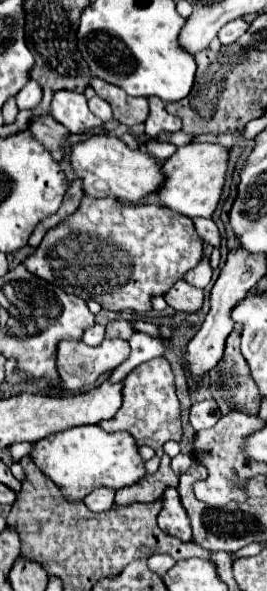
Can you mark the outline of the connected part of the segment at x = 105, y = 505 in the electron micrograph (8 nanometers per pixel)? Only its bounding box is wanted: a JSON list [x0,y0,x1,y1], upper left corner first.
[83,491,115,513]

